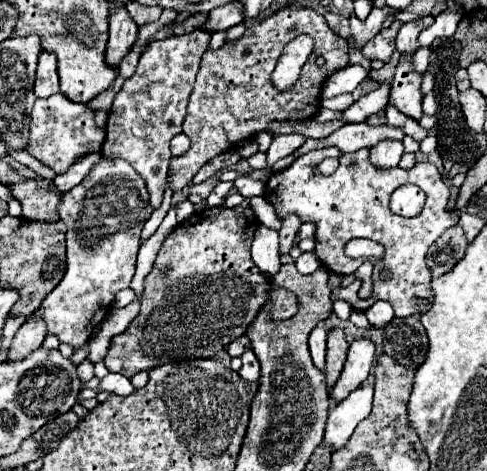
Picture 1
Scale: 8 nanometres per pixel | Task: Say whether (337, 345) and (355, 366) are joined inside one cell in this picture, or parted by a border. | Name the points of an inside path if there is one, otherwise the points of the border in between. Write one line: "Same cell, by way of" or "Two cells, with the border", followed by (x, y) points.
Two cells, with the border (329, 390), (334, 388), (336, 381), (338, 381), (342, 374), (350, 345)

